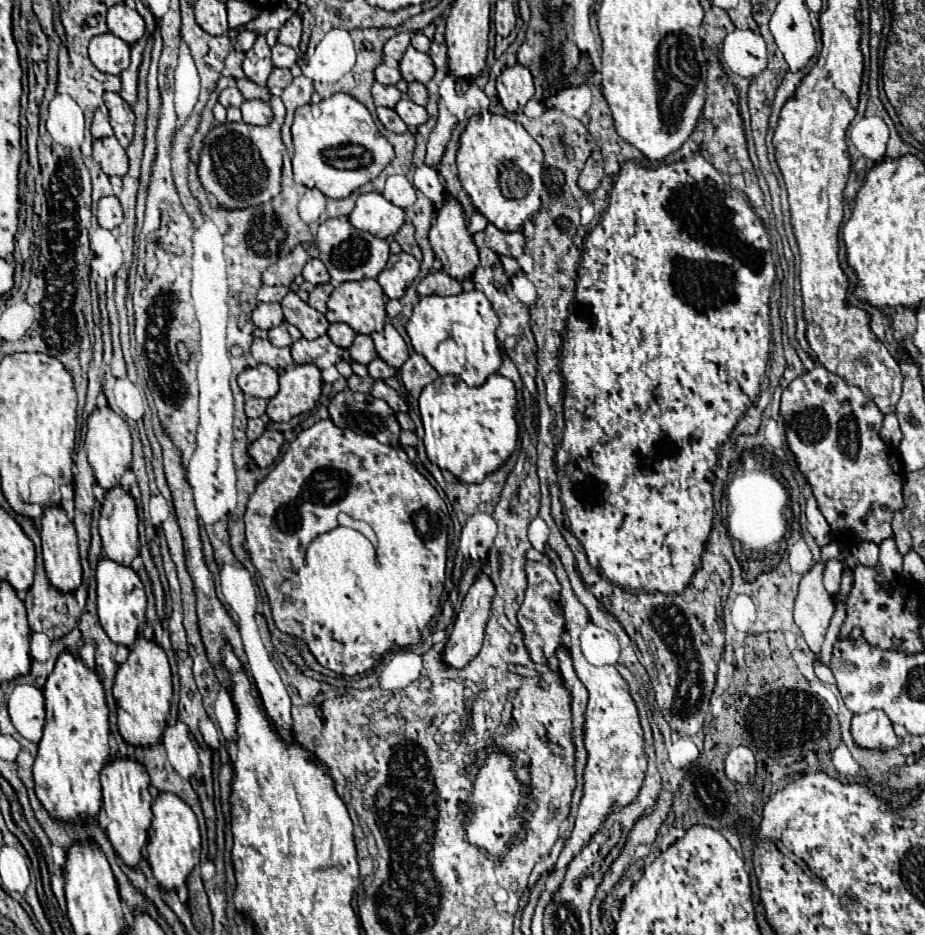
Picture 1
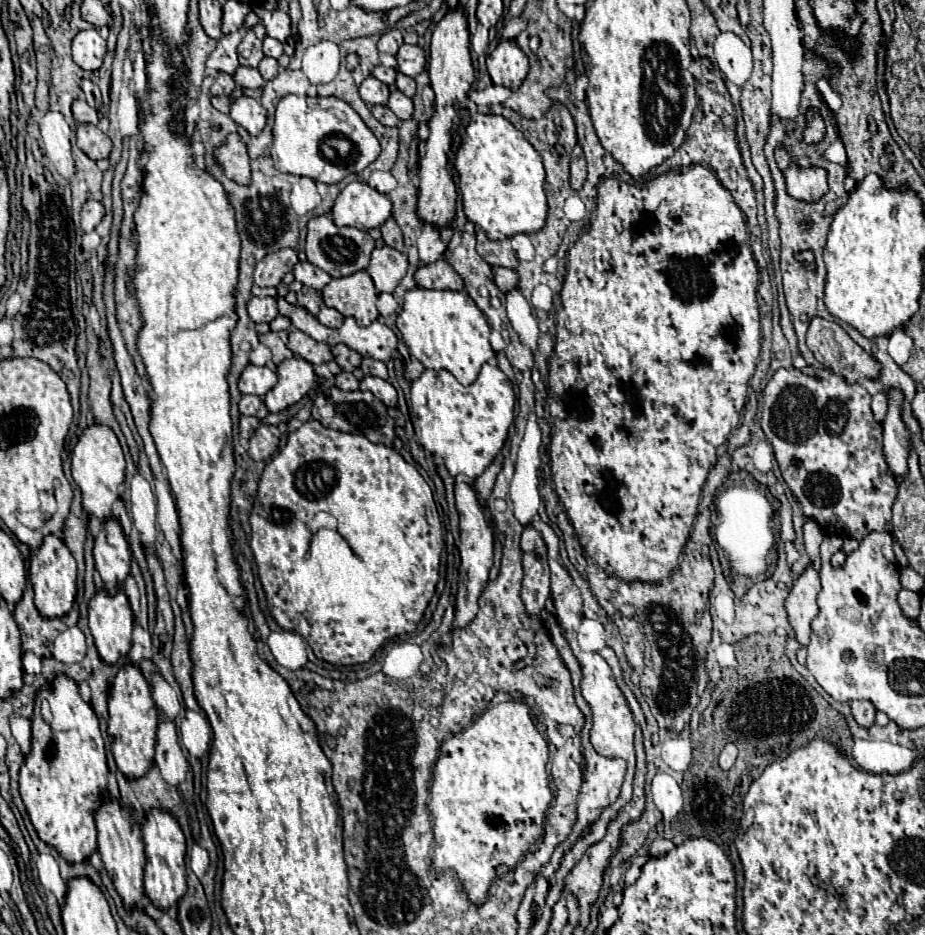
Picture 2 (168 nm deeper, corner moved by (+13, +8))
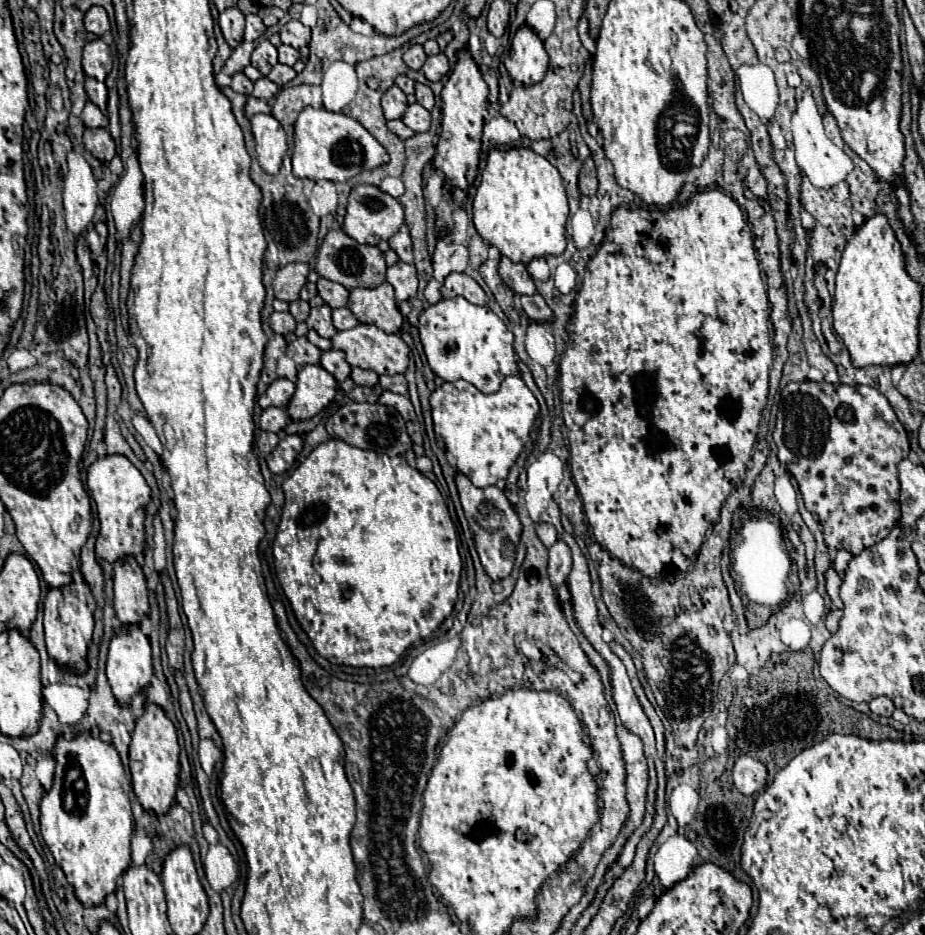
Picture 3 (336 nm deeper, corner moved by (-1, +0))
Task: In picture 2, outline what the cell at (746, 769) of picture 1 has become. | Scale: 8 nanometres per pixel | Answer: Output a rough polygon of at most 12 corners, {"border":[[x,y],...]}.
{"border":[[725,744],[719,756],[719,766],[729,770],[737,758],[737,746]]}

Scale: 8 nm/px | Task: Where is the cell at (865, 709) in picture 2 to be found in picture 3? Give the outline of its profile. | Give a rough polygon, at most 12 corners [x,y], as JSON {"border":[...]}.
{"border":[[887,696],[869,702],[871,712],[877,716],[891,716],[895,710]]}

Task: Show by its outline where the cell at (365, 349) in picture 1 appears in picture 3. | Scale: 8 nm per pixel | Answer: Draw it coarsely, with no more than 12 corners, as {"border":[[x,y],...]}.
{"border":[[353,368],[351,378],[357,386],[373,388],[379,376],[373,370]]}

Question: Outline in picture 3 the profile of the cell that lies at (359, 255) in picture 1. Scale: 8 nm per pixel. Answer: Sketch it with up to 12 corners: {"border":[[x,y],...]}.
{"border":[[331,230],[319,250],[321,278],[347,290],[383,284],[377,246]]}

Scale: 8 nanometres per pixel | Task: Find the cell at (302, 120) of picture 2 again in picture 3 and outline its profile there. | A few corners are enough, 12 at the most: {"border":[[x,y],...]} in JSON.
{"border":[[303,108],[293,174],[347,182],[389,162],[353,118]]}

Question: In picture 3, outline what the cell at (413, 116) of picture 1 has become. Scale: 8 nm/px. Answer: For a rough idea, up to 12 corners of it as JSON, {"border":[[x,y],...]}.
{"border":[[411,104],[403,122],[413,132],[427,132],[431,114],[421,104]]}

